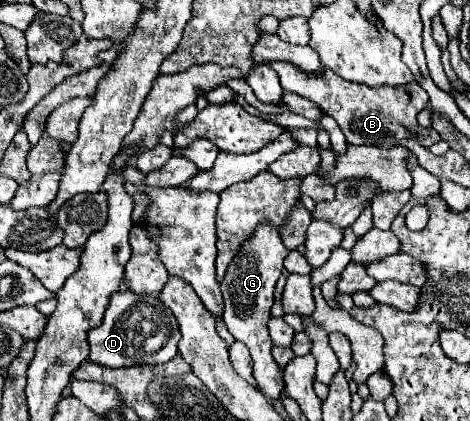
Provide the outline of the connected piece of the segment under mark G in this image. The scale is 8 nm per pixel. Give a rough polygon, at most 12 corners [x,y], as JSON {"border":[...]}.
{"border":[[262,221],[220,283],[224,323],[250,349],[258,391],[280,397],[266,323],[290,251]]}

